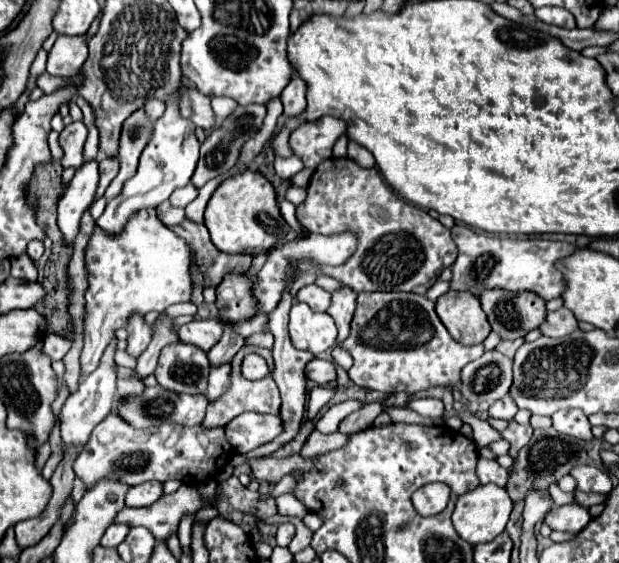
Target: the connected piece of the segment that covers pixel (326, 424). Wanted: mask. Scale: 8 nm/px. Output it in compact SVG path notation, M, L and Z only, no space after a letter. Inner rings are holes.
M344 401L344 403L332 405L332 407L324 413L324 417L318 419L316 429L318 429L320 433L324 433L324 435L334 433L334 431L338 431L340 421L342 421L346 415L350 415L352 411L360 409L360 407L362 407L362 403L358 403L358 401Z

